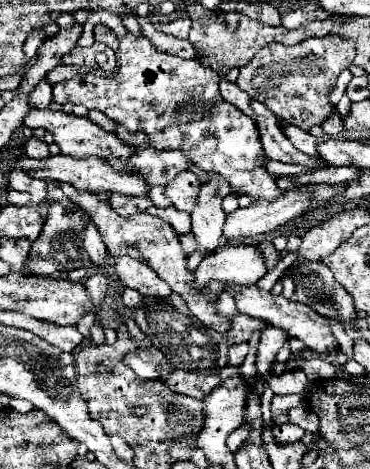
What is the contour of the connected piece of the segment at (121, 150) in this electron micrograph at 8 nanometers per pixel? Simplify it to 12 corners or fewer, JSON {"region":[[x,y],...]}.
{"region":[[30,108],[24,126],[48,130],[60,152],[100,156],[118,170],[132,148],[88,118]]}

